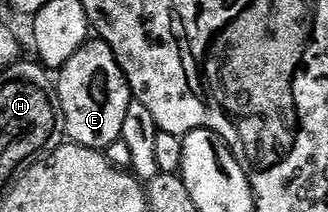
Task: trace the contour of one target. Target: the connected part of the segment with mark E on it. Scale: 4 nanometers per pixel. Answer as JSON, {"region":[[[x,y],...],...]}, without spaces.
{"region":[[[87,39],[85,44],[68,58],[68,62],[57,73],[56,104],[64,121],[64,132],[73,143],[85,148],[105,150],[122,135],[124,114],[132,103],[126,76],[116,62],[116,54],[103,40]]]}

